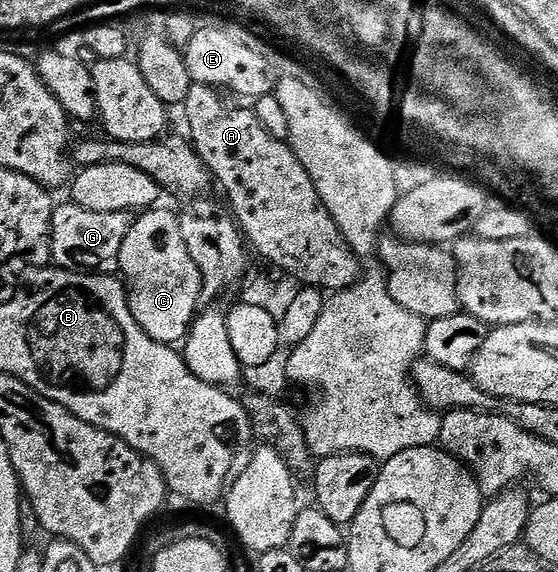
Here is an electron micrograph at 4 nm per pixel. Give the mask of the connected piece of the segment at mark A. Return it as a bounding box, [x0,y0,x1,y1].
[182,84,361,294]

